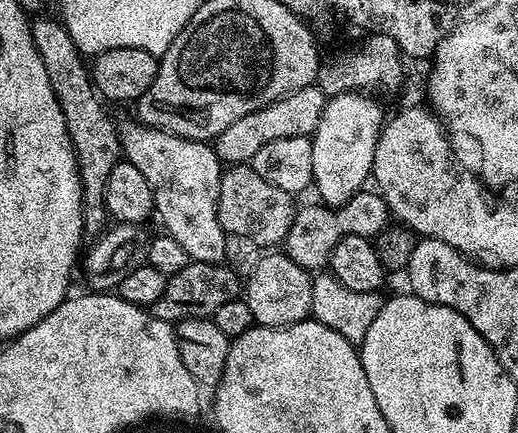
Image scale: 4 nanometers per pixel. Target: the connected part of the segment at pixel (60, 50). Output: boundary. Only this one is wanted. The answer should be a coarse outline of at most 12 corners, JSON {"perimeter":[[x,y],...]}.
{"perimeter":[[63,22],[31,34],[61,103],[83,188],[83,231],[109,225],[105,183],[121,159],[117,121]]}

